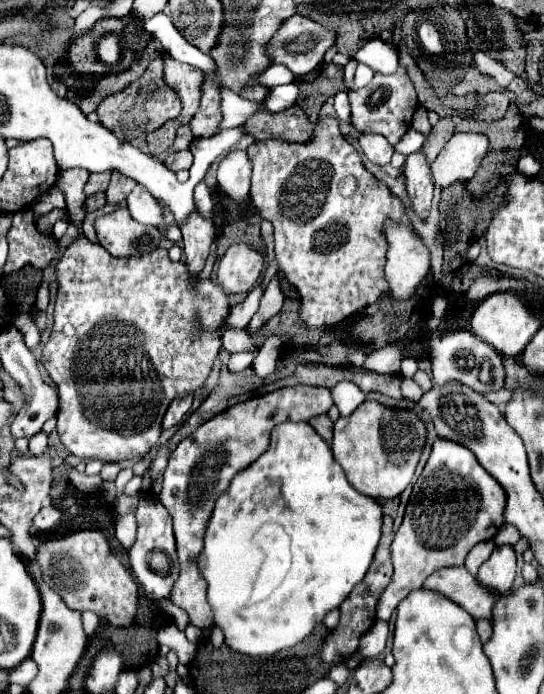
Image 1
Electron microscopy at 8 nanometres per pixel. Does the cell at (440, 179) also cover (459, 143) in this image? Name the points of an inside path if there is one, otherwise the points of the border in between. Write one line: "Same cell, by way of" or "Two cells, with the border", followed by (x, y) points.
Same cell, by way of (454, 161)

